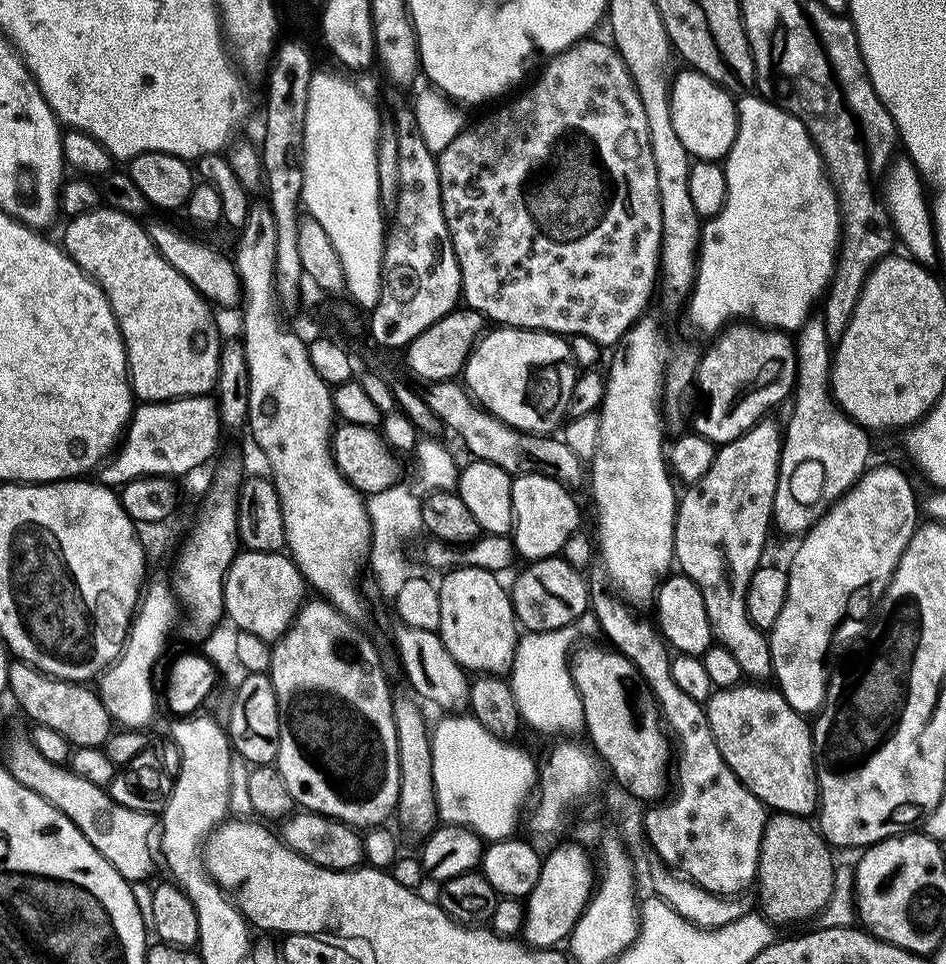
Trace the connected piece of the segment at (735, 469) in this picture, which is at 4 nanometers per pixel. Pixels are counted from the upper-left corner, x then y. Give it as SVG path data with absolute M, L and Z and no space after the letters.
M765 418L745 436L723 445L716 453L714 466L702 482L691 485L683 493L676 514L676 559L679 571L696 583L706 598L706 614L710 618L712 635L731 654L741 667L743 675L752 682L764 682L773 675L772 646L769 637L759 632L750 622L748 591L754 574L765 563L764 547L768 531L774 528L776 491L780 477L780 452L784 449L782 428Z

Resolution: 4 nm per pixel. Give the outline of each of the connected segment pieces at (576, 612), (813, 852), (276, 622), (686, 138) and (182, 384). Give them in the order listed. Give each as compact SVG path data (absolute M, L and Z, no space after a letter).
M563 555L551 556L548 560L537 560L529 563L528 568L516 580L516 585L511 585L510 595L512 605L516 611L516 618L521 629L528 632L557 632L563 628L571 628L576 621L581 620L590 612L590 584L584 581L585 573L581 569L570 566Z
M788 812L773 815L766 826L760 851L758 889L764 919L773 926L804 924L819 912L827 913L835 892L838 869L832 855L833 849L811 819L792 816Z
M244 550L232 563L228 581L224 583L224 611L227 619L237 624L235 627L239 631L278 642L292 629L296 615L306 603L304 588L306 581L295 560L279 552L262 554Z
M684 70L671 85L673 124L678 138L692 158L700 162L727 161L740 129L740 113L733 93L701 72Z
M107 206L95 208L93 212L87 212L81 216L71 217L67 223L68 229L64 232L62 247L68 253L69 258L106 294L106 298L114 310L120 333L124 339L124 349L128 351L128 375L135 399L150 404L167 404L169 400L185 400L191 396L207 396L215 393L219 382L222 337L216 326L213 309L210 307L209 302L195 289L195 286L188 282L178 270L174 270L173 266L166 262L166 258L160 256L158 247L151 241L147 227L137 217L127 216L117 212L115 208Z

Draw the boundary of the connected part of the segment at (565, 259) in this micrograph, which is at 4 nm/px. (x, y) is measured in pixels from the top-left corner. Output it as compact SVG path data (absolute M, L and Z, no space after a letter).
M589 38L563 52L540 76L540 81L525 96L497 110L472 129L461 131L455 140L447 141L444 153L439 153L442 210L446 214L452 245L462 270L462 300L471 311L482 314L493 325L505 328L525 328L531 332L549 332L565 338L590 338L601 349L615 349L635 324L649 311L648 303L658 292L658 277L662 272L660 249L664 242L662 198L659 194L658 168L651 146L650 124L642 98L628 72L624 60L612 46Z

